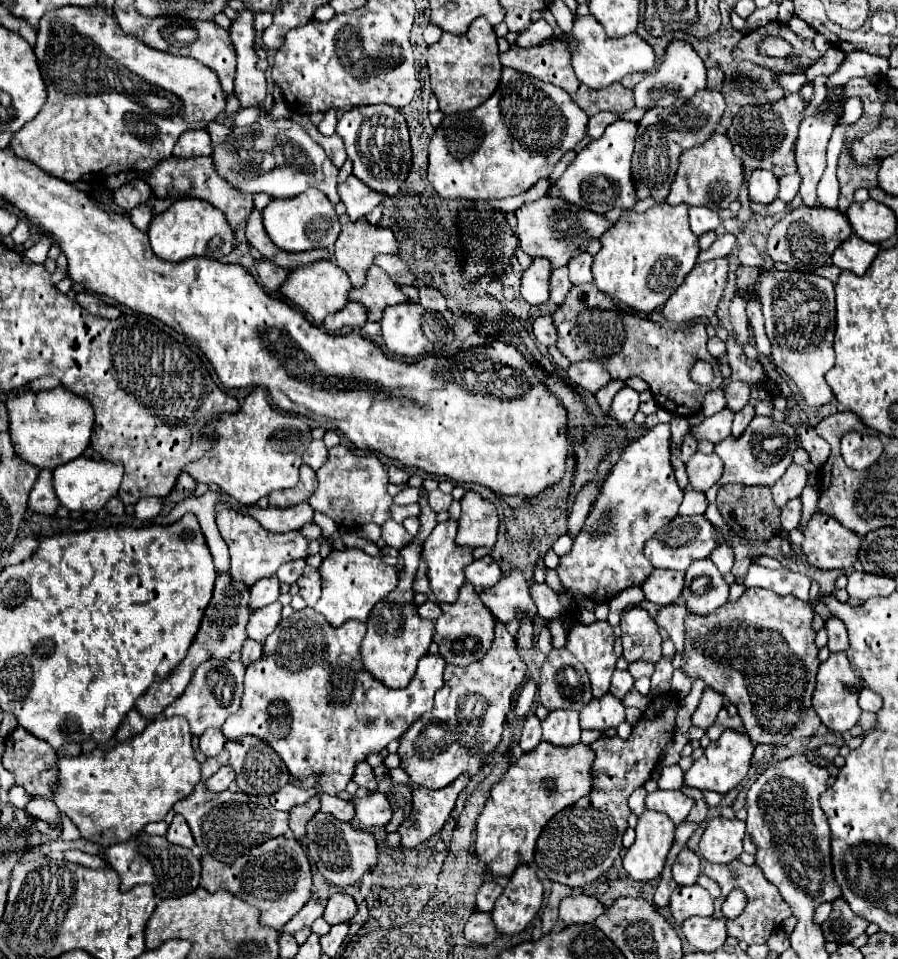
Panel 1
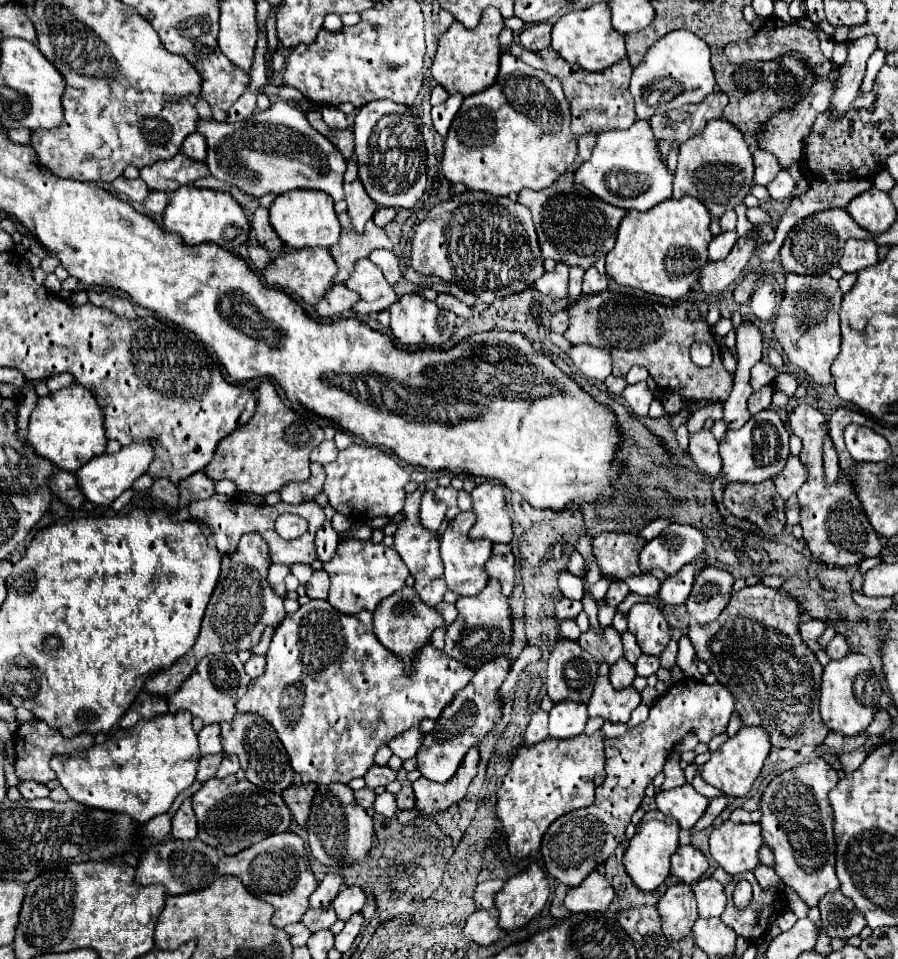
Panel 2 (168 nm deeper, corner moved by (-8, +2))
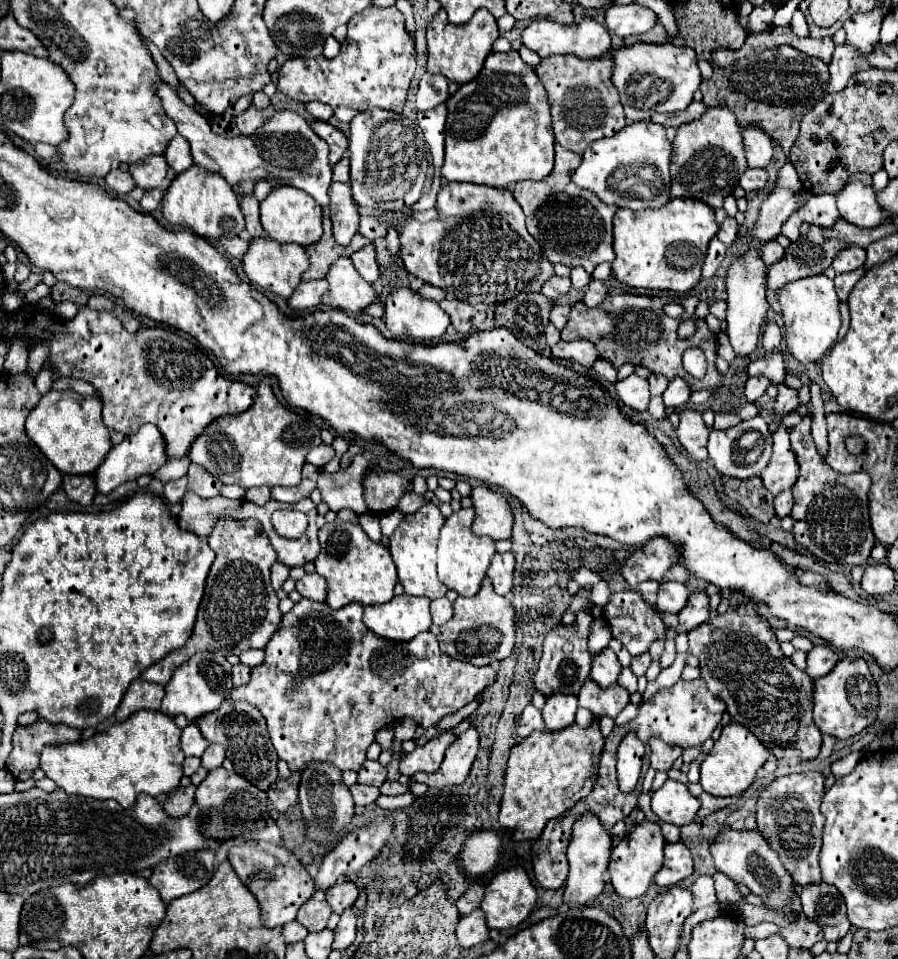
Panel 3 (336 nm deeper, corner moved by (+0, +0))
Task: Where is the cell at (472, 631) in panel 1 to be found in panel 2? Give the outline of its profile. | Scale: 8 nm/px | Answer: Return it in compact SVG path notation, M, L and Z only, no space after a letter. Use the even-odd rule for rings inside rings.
M489 580L487 586L477 596L459 598L455 608L459 610L459 616L453 624L447 626L445 634L445 652L449 656L459 660L461 664L467 664L469 668L475 668L503 656L509 650L511 642L509 602L501 594L497 580Z

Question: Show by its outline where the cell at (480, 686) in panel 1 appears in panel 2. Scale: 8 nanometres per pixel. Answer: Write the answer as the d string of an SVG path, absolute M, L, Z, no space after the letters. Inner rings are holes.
M501 656L497 660L491 660L479 668L475 668L475 676L471 678L471 684L455 694L455 700L441 712L439 720L435 722L435 728L423 736L423 742L417 752L417 770L433 780L433 782L447 782L463 762L463 756L473 748L479 746L483 736L487 736L501 720L503 710L503 698L501 698L501 684L511 672L511 662L507 656Z

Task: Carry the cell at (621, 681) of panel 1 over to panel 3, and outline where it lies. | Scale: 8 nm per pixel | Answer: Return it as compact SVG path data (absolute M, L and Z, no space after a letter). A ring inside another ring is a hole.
M603 648L593 656L593 666L591 666L591 680L595 680L599 686L607 688L613 682L617 682L617 676L621 672L621 664L617 656L613 654L611 648Z

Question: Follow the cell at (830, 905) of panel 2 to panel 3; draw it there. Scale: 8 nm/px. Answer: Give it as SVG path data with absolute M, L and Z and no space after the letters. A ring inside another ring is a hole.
M819 882L819 886L805 886L799 898L803 914L823 928L827 942L839 942L849 932L851 924L845 914L845 902L835 886L827 882Z

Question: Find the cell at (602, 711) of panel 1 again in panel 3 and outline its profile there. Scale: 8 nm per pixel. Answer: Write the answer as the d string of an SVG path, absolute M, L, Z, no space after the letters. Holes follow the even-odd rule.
M593 680L583 682L579 694L579 706L591 710L595 716L611 716L615 718L627 704L629 704L629 692L615 682L615 686L601 688Z

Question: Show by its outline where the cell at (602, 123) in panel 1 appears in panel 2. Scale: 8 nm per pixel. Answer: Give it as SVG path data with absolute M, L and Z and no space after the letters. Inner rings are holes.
M587 132L587 136L579 136L579 152L575 156L575 162L567 168L567 172L549 188L545 190L523 190L519 192L519 204L527 206L533 214L535 230L539 236L541 256L551 258L555 262L563 262L567 266L581 266L589 268L595 264L595 260L603 254L607 254L615 246L617 228L627 210L605 204L603 200L597 200L589 190L583 186L577 186L573 182L573 172L591 156L591 150L597 142L597 134Z

